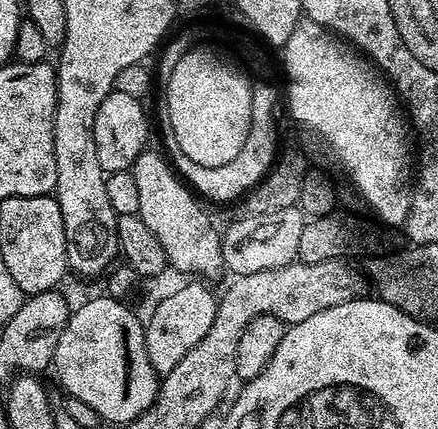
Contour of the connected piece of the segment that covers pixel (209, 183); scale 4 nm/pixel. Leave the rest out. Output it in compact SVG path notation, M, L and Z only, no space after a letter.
M268 97L268 101L252 101L250 126L248 135L244 139L244 147L240 147L240 155L236 155L236 159L232 159L220 167L200 167L200 163L192 163L192 159L188 159L188 155L184 155L180 143L176 143L176 135L167 132L164 137L167 149L165 152L168 154L171 166L177 170L182 180L190 186L195 194L201 195L203 198L211 197L214 201L235 200L234 202L237 202L255 185L261 183L262 176L269 171L280 152L278 129L274 126L274 112L279 105L280 101L272 101L272 97Z

